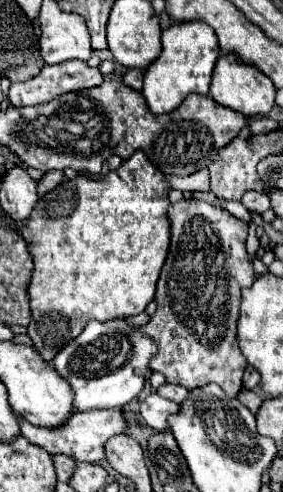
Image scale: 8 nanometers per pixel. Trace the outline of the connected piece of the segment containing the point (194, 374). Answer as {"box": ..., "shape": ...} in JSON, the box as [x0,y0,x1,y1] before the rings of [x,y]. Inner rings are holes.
{"box":[139,199,255,397],"shape":[[[181,199],[173,203],[167,211],[167,217],[171,225],[171,245],[155,293],[157,311],[139,329],[145,337],[153,339],[159,347],[157,355],[151,357],[149,367],[151,371],[163,373],[169,383],[183,385],[185,389],[217,383],[223,387],[227,397],[237,397],[237,393],[241,391],[241,377],[247,367],[247,361],[235,341],[235,321],[239,315],[239,291],[251,285],[251,281],[255,279],[253,265],[245,251],[247,223],[233,217],[225,209],[195,199]]]}

